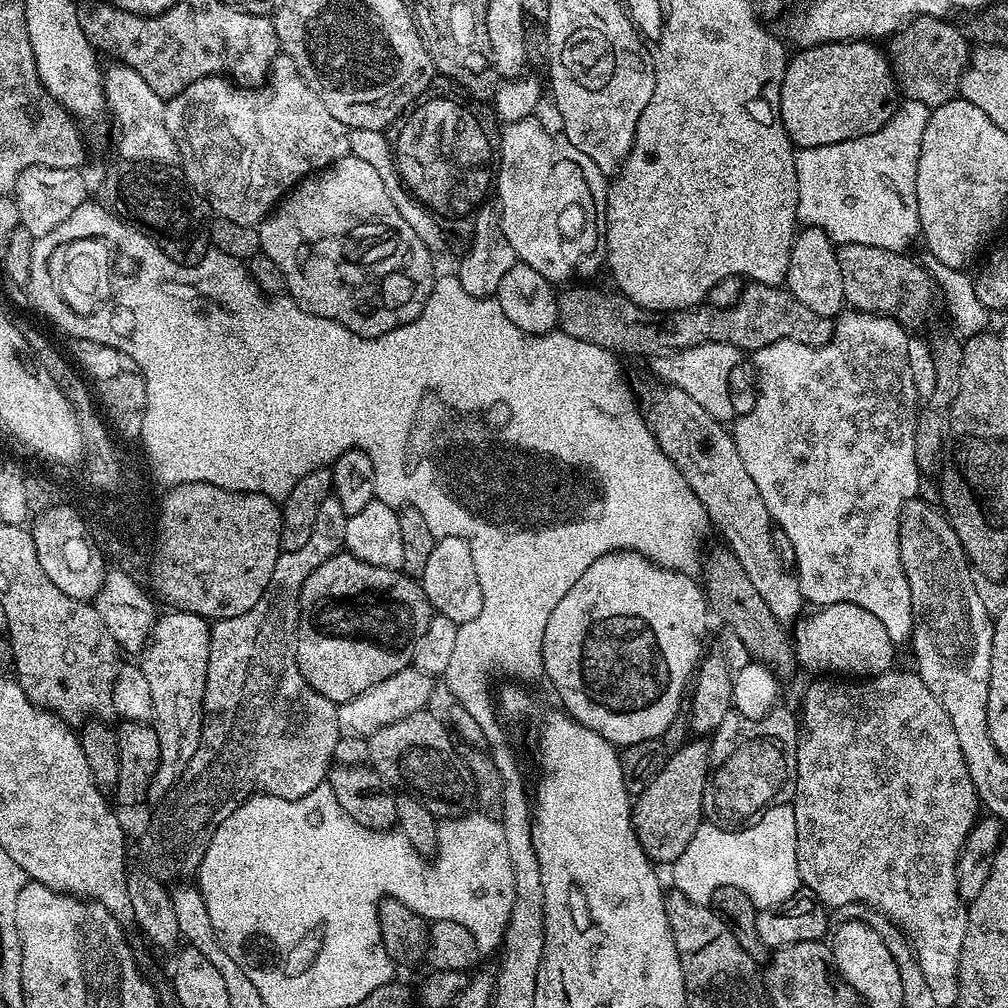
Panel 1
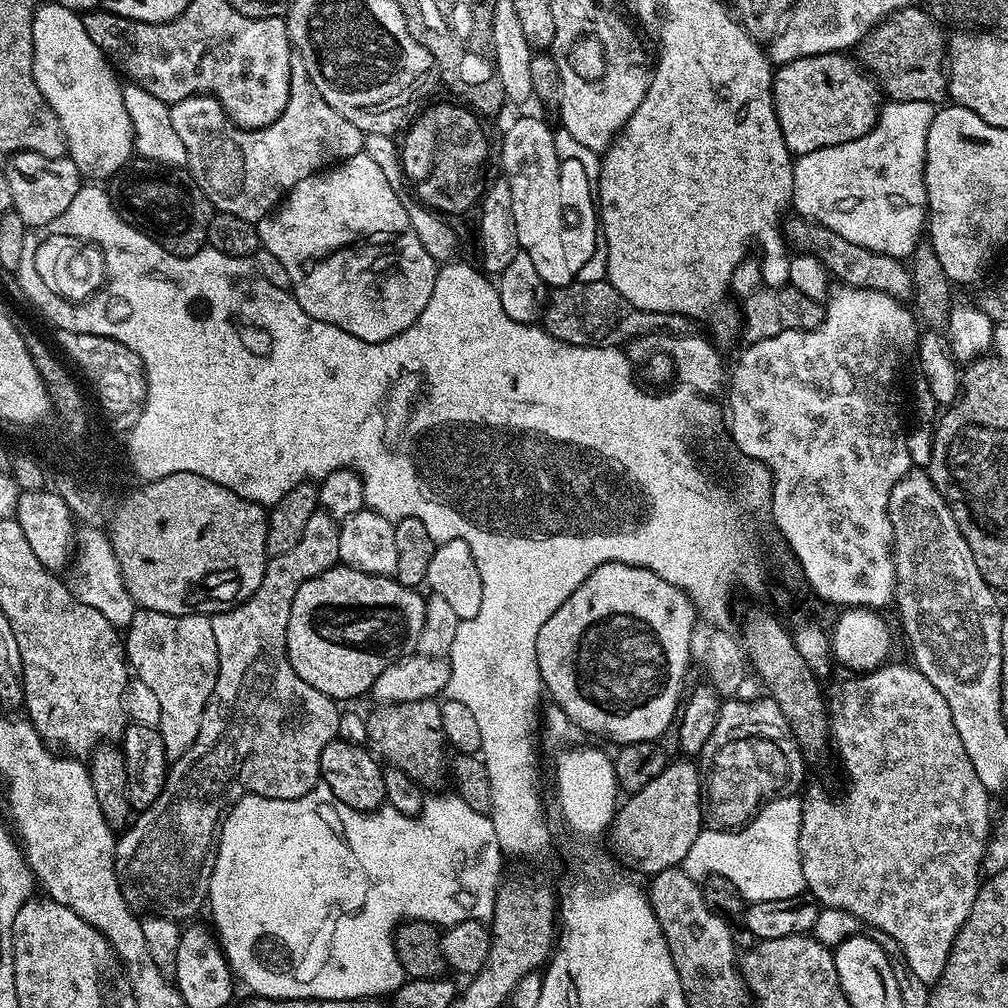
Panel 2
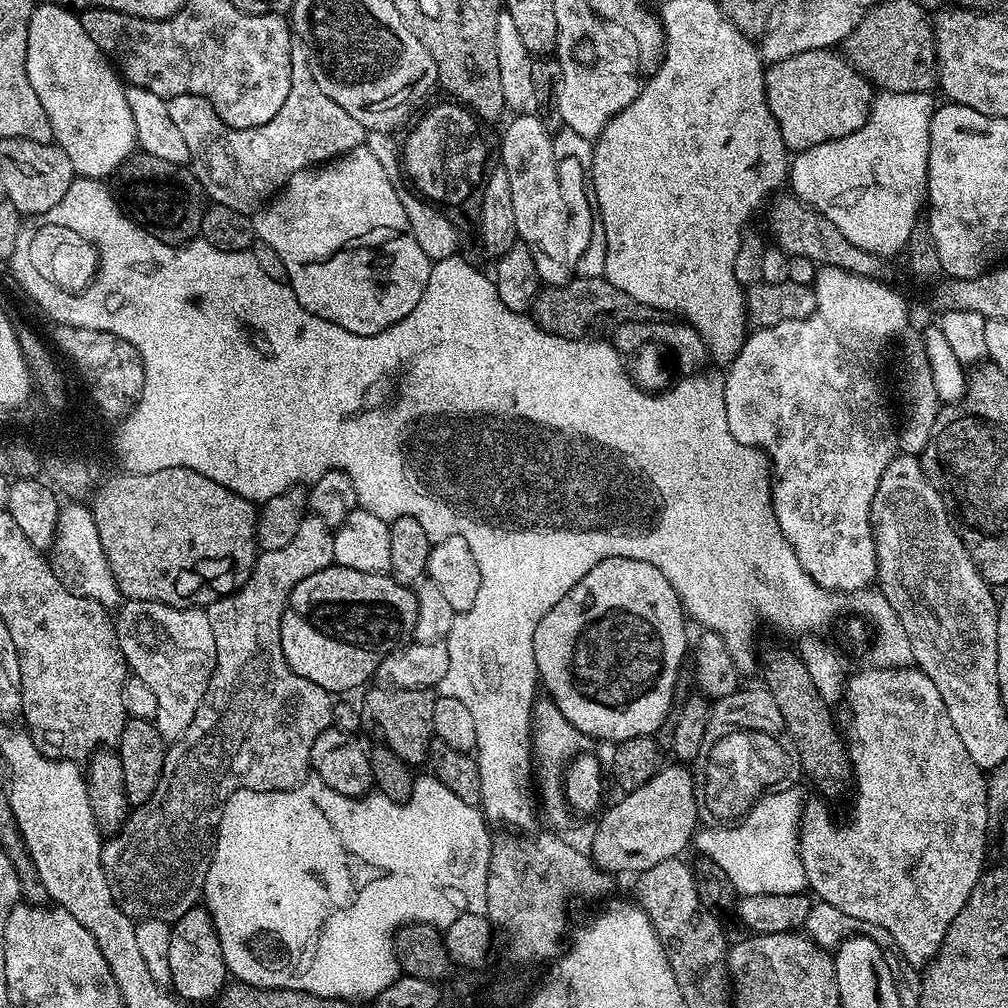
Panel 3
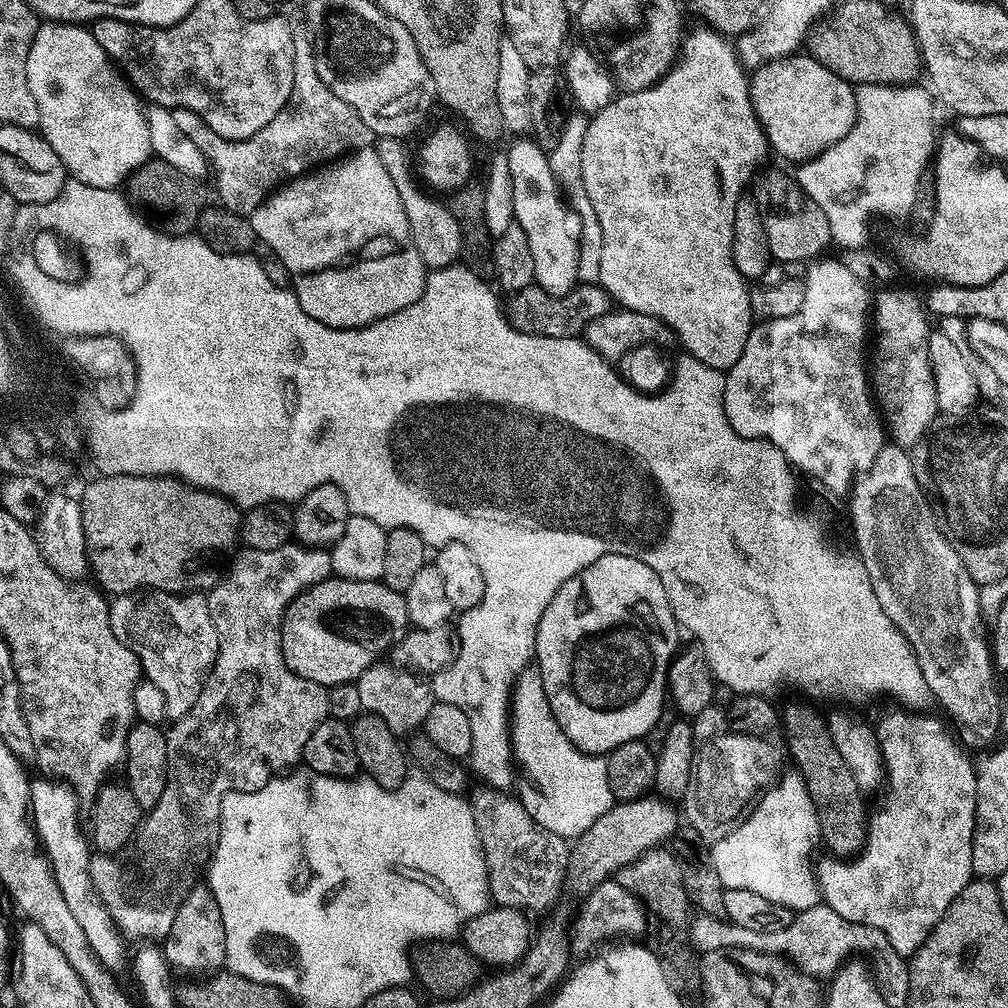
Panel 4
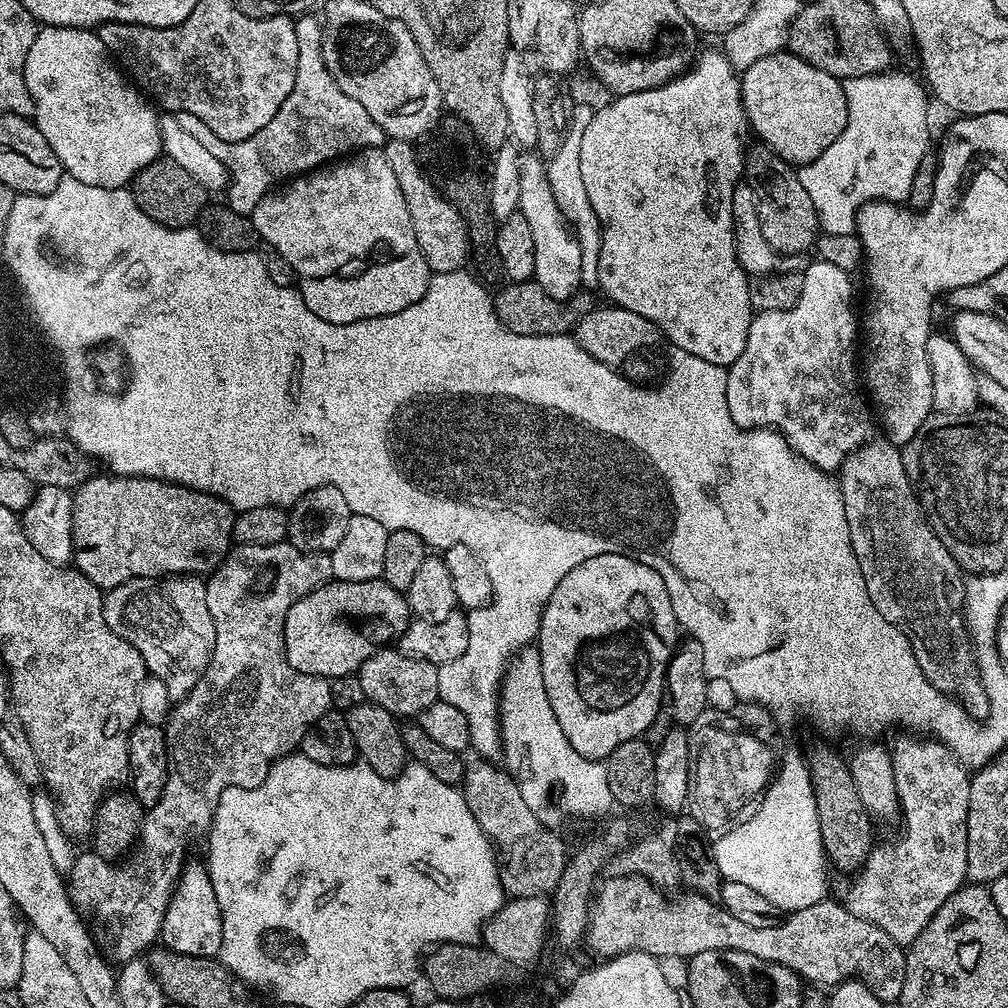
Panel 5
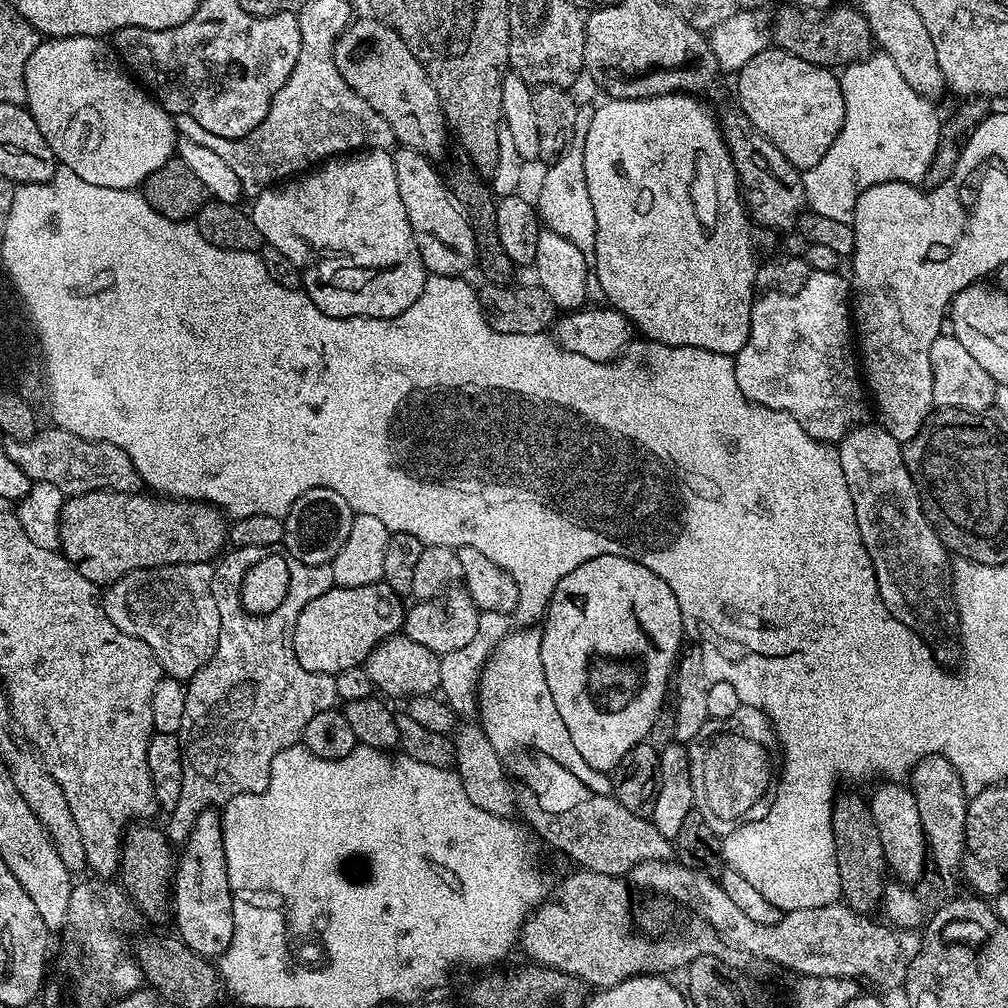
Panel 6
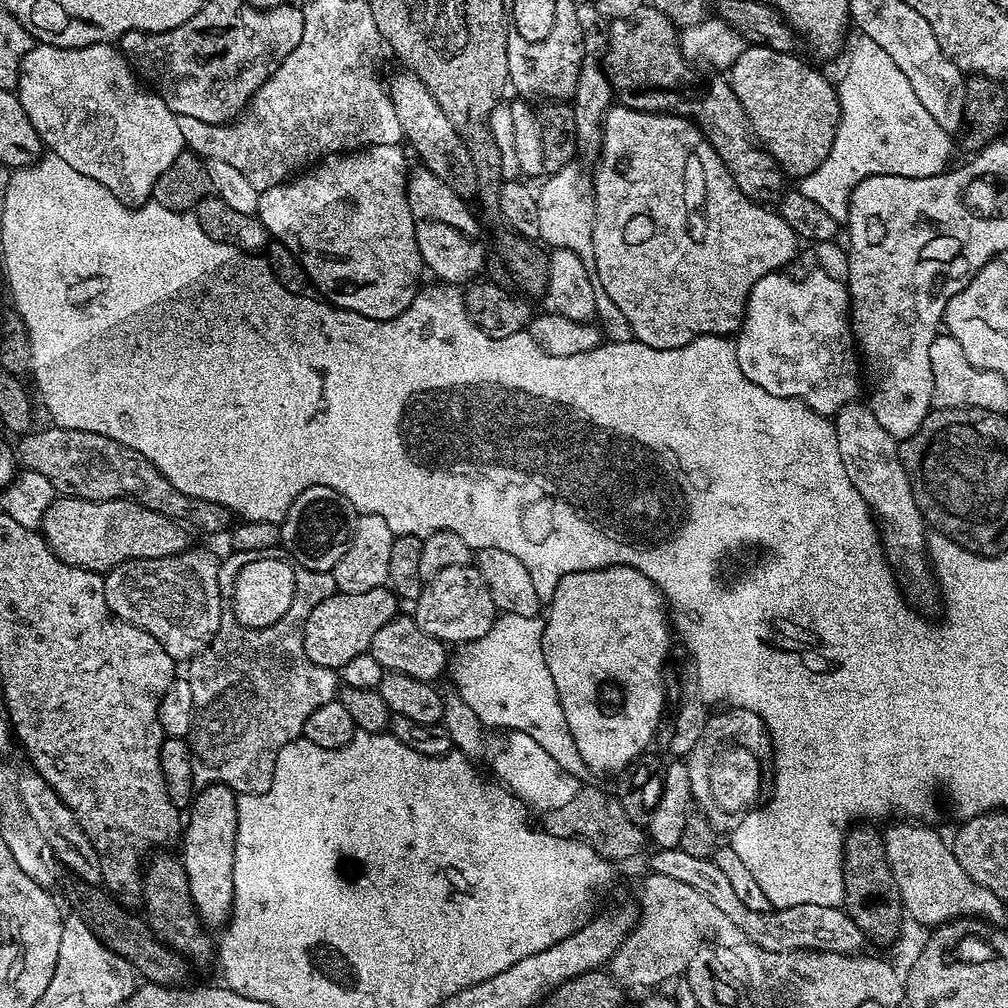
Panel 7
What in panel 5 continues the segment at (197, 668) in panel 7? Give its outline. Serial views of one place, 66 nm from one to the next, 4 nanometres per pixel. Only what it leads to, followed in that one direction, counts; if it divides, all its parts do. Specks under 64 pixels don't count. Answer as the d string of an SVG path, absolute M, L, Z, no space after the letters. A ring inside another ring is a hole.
M287 542L268 546L236 544L228 549L228 553L224 556L224 561L216 567L216 571L207 577L204 585L206 606L210 610L210 618L214 618L216 645L212 651L208 668L202 674L202 678L194 686L194 690L190 690L190 694L175 705L174 715L170 720L171 727L176 727L176 733L171 733L170 736L170 764L174 769L174 779L171 779L167 787L164 788L162 799L147 809L146 817L143 820L142 839L144 838L144 844L148 850L146 856L147 870L154 870L154 862L162 862L165 870L171 869L174 864L171 855L176 852L178 852L180 859L186 859L188 851L192 848L192 843L195 840L202 839L203 836L205 839L209 835L212 827L212 816L216 813L217 806L220 805L220 799L224 791L227 788L256 788L262 782L266 782L268 771L272 769L272 763L275 760L282 759L283 756L293 755L299 749L306 730L310 730L310 726L314 726L314 722L318 722L318 718L325 716L333 707L331 683L325 680L323 676L302 674L298 670L294 670L284 653L284 623L290 606L294 606L294 602L298 602L298 598L310 594L314 589L322 587L323 584L329 583L332 579L331 555L322 552L303 553L298 551L293 544ZM260 568L269 568L276 575L272 580L272 585L268 588L268 592L259 592L256 589L256 583L260 580Z

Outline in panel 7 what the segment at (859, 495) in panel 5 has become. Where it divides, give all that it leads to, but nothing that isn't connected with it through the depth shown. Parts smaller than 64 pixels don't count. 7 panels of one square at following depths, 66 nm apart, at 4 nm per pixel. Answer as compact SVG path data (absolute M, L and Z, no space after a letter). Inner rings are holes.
M853 402L842 406L834 417L838 454L842 454L842 466L846 466L846 474L850 478L850 482L854 482L854 490L858 490L858 494L862 494L862 498L872 510L873 517L878 521L878 535L882 541L884 555L893 573L902 581L902 592L909 605L916 610L932 608L935 604L937 607L938 588L934 583L934 572L930 567L930 557L926 551L926 535L924 536L926 521L916 504L908 475L900 461L898 441L890 434L886 434L886 430L882 430L882 425L878 423L878 418L874 418L869 405L860 403Z

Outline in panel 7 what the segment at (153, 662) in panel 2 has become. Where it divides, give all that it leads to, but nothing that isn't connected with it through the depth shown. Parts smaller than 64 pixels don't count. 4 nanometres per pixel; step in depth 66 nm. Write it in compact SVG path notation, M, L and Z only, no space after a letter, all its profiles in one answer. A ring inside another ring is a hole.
M189 546L184 552L173 556L127 560L114 566L104 576L104 597L106 606L119 620L130 622L158 638L166 654L177 662L191 661L192 657L207 648L226 611L225 605L220 605L220 564L214 553L196 546Z

